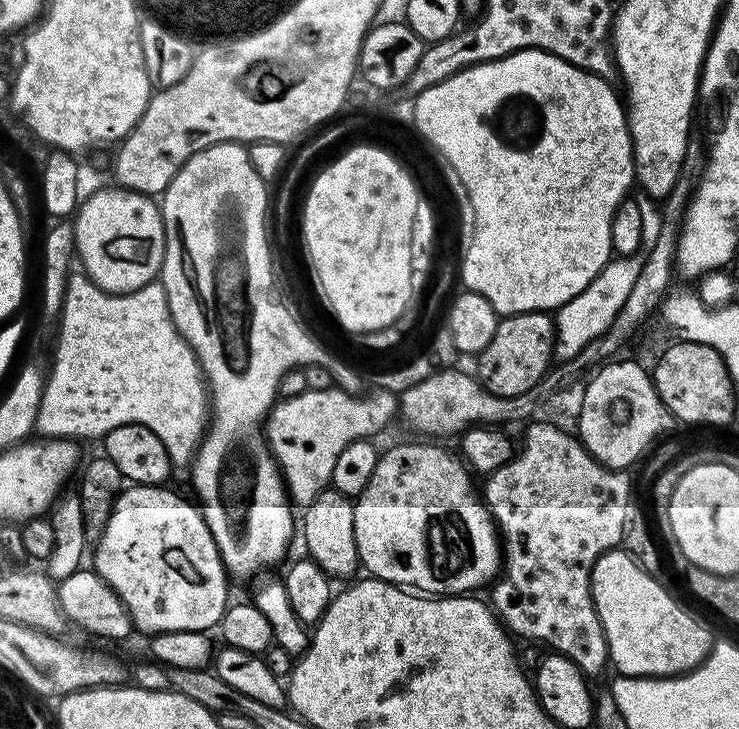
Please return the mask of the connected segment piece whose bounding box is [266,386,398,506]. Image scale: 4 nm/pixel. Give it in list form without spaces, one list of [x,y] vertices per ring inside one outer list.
[[[333,386],[289,396],[273,407],[266,420],[266,443],[279,463],[289,497],[297,505],[313,504],[331,485],[334,462],[338,462],[338,454],[350,442],[375,437],[375,432],[386,427],[392,415],[397,415],[398,400],[393,393],[381,390],[373,393],[361,398]]]

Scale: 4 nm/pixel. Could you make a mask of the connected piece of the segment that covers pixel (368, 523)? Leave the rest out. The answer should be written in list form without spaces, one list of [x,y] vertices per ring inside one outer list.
[[[436,442],[424,443],[428,444],[400,444],[385,451],[366,490],[355,497],[354,542],[360,564],[375,579],[420,594],[472,594],[501,575],[502,537],[468,465],[455,451],[447,452]]]

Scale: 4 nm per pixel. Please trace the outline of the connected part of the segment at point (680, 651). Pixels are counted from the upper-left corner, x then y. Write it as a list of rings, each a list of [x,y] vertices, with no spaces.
[[[624,550],[602,554],[592,567],[592,600],[608,639],[611,663],[621,676],[683,676],[704,663],[714,647],[711,630],[699,624],[660,583]]]

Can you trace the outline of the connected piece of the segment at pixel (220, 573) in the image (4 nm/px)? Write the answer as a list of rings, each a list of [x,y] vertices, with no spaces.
[[[128,486],[115,498],[115,504],[109,515],[109,520],[105,524],[104,532],[101,534],[99,543],[95,545],[96,565],[94,571],[104,580],[105,584],[113,589],[120,597],[124,607],[127,608],[133,625],[137,629],[148,632],[147,634],[159,634],[162,632],[203,632],[207,633],[208,628],[215,629],[219,625],[220,619],[224,616],[224,611],[228,609],[230,597],[228,597],[228,580],[230,573],[224,566],[224,559],[220,556],[218,546],[214,542],[212,532],[208,524],[204,521],[203,511],[195,503],[187,504],[176,492],[171,492],[168,486]]]

